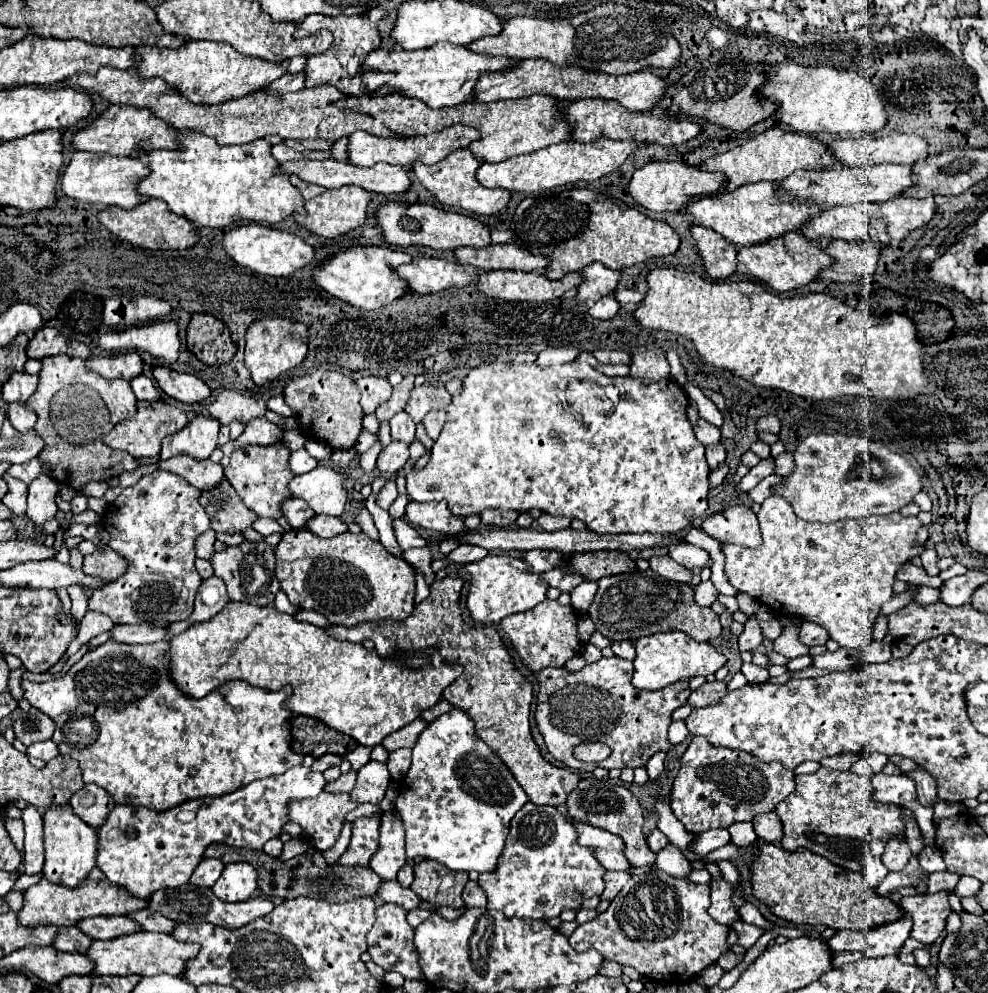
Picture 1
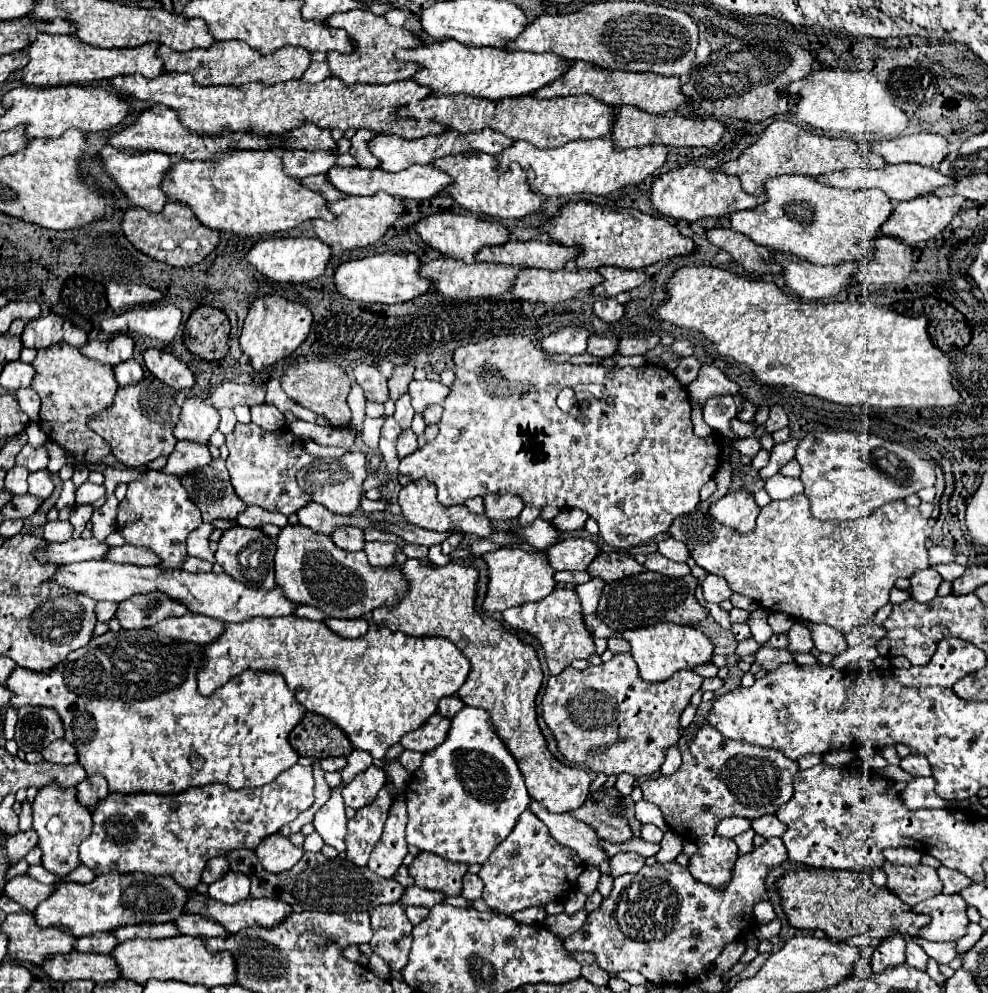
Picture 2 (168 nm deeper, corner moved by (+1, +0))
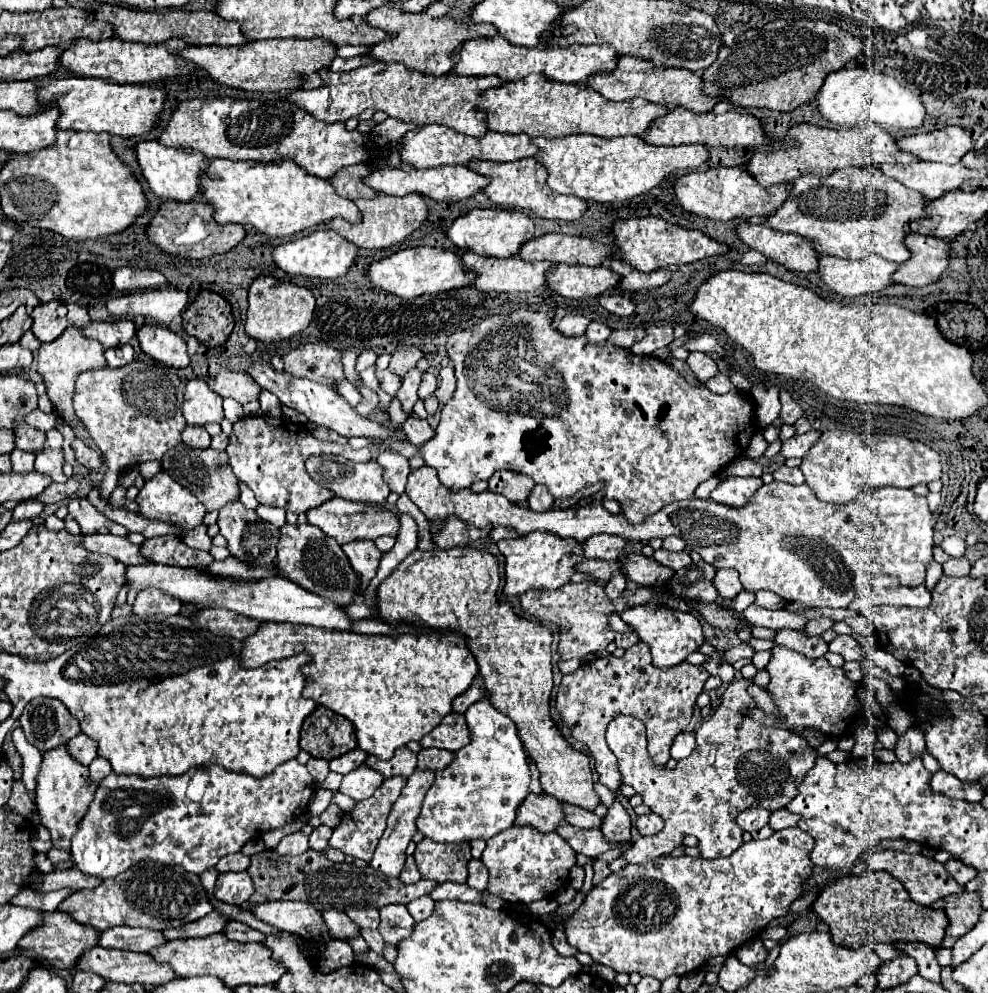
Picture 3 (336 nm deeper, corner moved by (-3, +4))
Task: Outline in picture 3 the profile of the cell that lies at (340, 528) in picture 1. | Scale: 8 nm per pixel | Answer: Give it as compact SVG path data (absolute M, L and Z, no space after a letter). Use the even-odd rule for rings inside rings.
M356 540L354 544L346 544L346 548L342 548L342 550L346 552L350 566L360 580L358 592L362 594L368 588L370 580L376 576L382 552L376 548L374 542L366 542L366 540Z

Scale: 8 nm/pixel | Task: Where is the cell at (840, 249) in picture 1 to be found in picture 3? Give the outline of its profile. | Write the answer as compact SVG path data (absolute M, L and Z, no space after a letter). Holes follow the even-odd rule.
M910 234L906 236L906 246L912 252L908 262L902 262L894 274L896 284L906 286L926 286L938 282L940 276L950 268L950 242L934 236Z

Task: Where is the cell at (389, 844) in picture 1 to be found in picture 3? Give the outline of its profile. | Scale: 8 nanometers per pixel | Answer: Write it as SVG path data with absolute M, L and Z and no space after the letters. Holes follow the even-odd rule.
M416 768L416 770L408 776L408 782L406 782L402 794L398 796L398 800L394 802L392 812L390 812L390 816L388 816L388 828L384 830L384 834L382 834L378 846L376 846L376 852L374 852L372 860L370 860L370 866L372 866L374 870L380 870L382 874L394 876L394 878L400 876L400 872L402 872L402 868L404 868L404 862L406 862L406 848L408 848L412 836L418 832L418 828L416 828L416 818L418 818L418 814L420 814L422 798L424 798L426 790L428 790L432 784L434 784L434 772L432 772L432 770L420 770L420 768Z

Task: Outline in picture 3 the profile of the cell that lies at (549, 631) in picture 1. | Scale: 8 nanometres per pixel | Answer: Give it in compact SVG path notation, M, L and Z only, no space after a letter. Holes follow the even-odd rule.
M568 582L558 590L534 588L524 592L520 596L520 602L522 602L522 608L530 612L534 618L558 628L558 634L560 634L558 652L562 660L594 654L598 650L604 650L610 642L614 642L616 632L610 628L608 616L616 610L612 606L612 600L606 596L604 588L594 582L580 582L580 584Z

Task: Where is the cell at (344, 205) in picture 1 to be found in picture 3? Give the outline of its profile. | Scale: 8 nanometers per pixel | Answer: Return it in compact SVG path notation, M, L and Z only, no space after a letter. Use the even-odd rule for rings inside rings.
M408 194L408 196L378 196L372 200L356 200L356 206L360 208L364 220L362 224L350 224L342 218L334 218L330 222L330 228L334 228L340 236L344 236L348 242L356 244L358 248L368 248L368 250L382 250L390 248L404 238L408 238L414 230L422 226L422 222L428 218L428 204L420 194Z

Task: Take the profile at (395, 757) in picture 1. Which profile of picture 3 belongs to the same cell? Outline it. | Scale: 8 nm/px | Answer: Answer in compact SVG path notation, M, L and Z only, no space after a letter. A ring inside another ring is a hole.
M424 748L418 754L418 766L420 768L430 768L434 772L444 770L452 760L454 760L454 752L438 750L438 748Z

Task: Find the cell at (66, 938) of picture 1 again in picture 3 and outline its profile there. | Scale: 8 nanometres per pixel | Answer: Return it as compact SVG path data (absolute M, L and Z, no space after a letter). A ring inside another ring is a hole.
M110 928L110 932L102 932L100 936L102 948L120 948L130 952L150 952L162 944L166 944L164 934L152 928Z

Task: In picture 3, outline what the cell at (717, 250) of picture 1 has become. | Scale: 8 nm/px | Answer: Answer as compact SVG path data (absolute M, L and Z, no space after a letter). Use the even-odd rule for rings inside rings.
M740 224L736 228L740 240L762 252L770 260L796 272L818 272L820 254L810 240L800 234L784 234L766 224Z

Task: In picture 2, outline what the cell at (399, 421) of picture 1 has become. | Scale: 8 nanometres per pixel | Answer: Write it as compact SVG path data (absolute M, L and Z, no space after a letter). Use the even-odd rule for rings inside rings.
M404 394L398 402L396 402L396 412L394 412L394 420L400 424L402 430L410 428L412 424L412 418L414 418L414 408L410 404L410 396Z

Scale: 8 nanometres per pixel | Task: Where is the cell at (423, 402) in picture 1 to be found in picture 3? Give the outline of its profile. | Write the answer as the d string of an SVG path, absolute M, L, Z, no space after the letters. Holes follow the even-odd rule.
M426 372L426 374L422 376L420 388L418 388L418 396L420 396L420 398L426 398L426 396L434 394L434 390L436 390L436 388L438 388L438 378L436 378L436 374Z

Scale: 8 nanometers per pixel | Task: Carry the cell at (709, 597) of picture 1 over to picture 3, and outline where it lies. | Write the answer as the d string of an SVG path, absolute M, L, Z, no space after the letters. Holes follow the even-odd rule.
M722 568L722 570L718 570L714 582L716 582L718 594L720 594L722 598L728 598L728 600L732 600L734 596L738 596L740 590L744 590L744 588L740 586L738 572L732 570L732 568Z

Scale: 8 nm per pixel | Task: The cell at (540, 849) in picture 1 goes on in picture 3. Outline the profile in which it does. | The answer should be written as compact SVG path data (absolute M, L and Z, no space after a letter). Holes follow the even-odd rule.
M512 826L488 840L480 860L490 872L490 894L500 896L506 902L530 904L542 898L552 898L558 892L560 882L568 882L568 872L576 864L576 852L556 832L540 834L534 828Z

